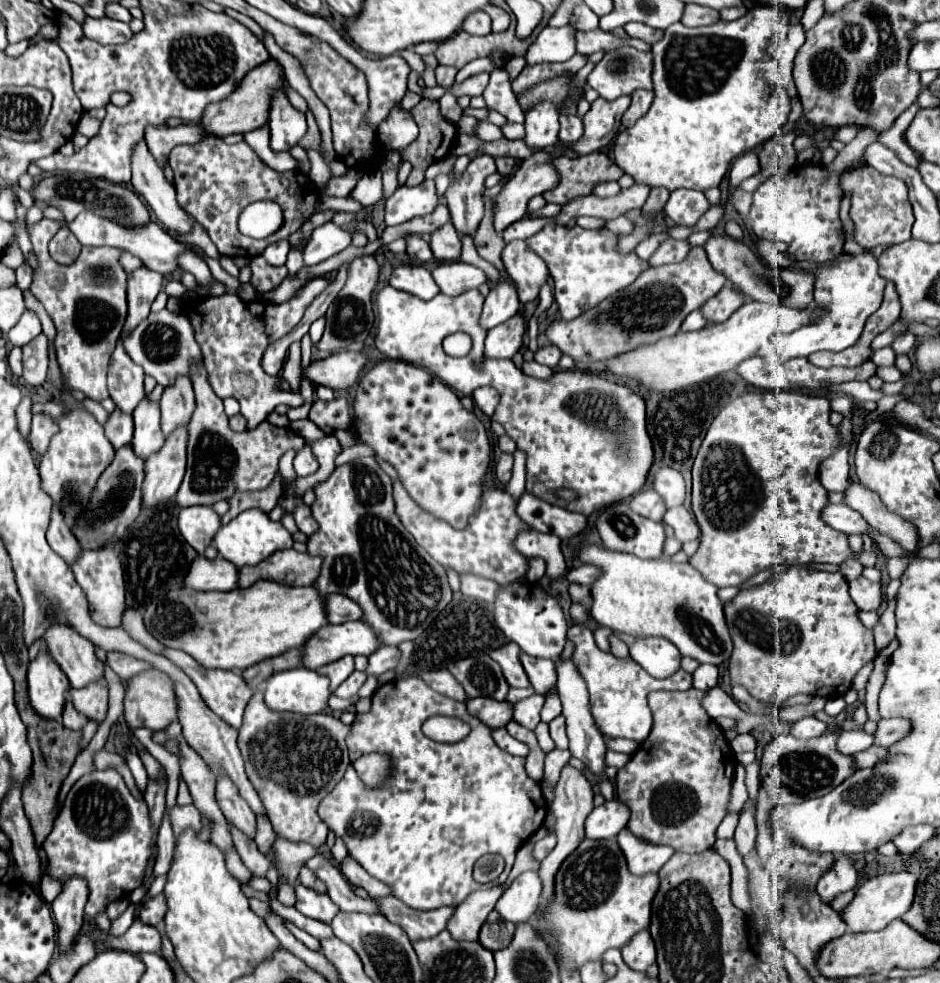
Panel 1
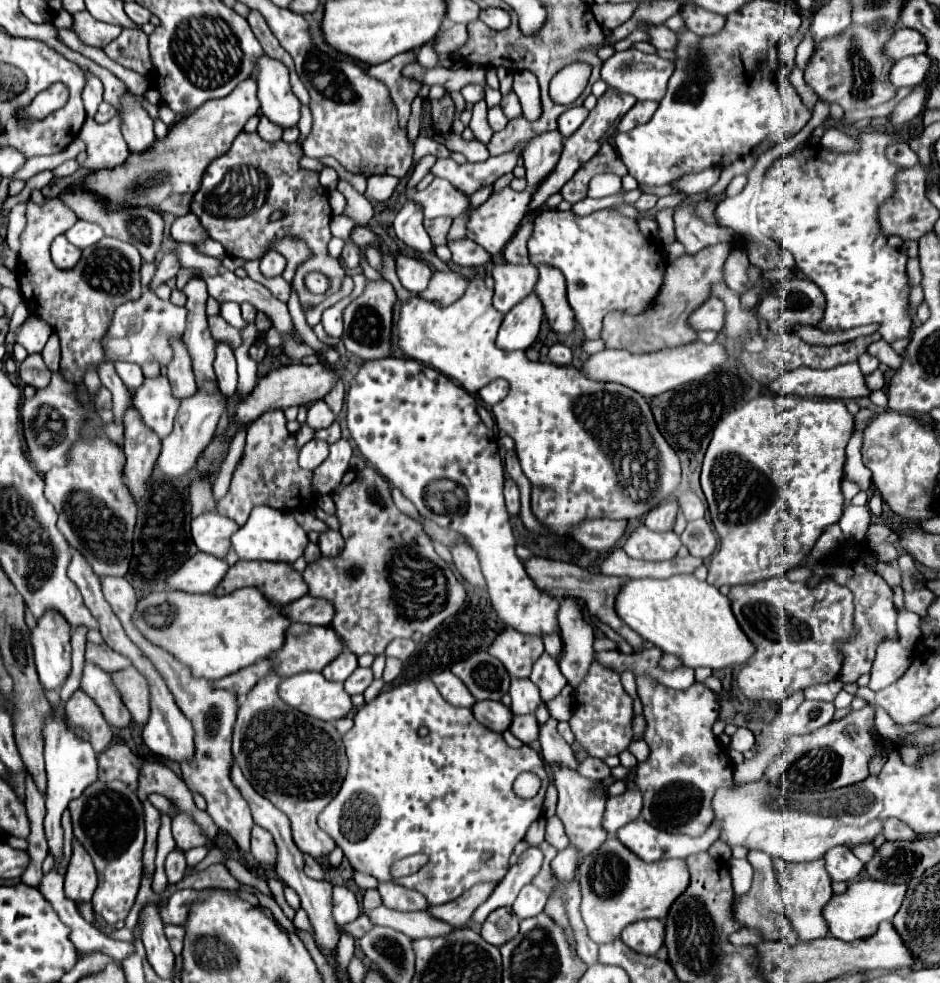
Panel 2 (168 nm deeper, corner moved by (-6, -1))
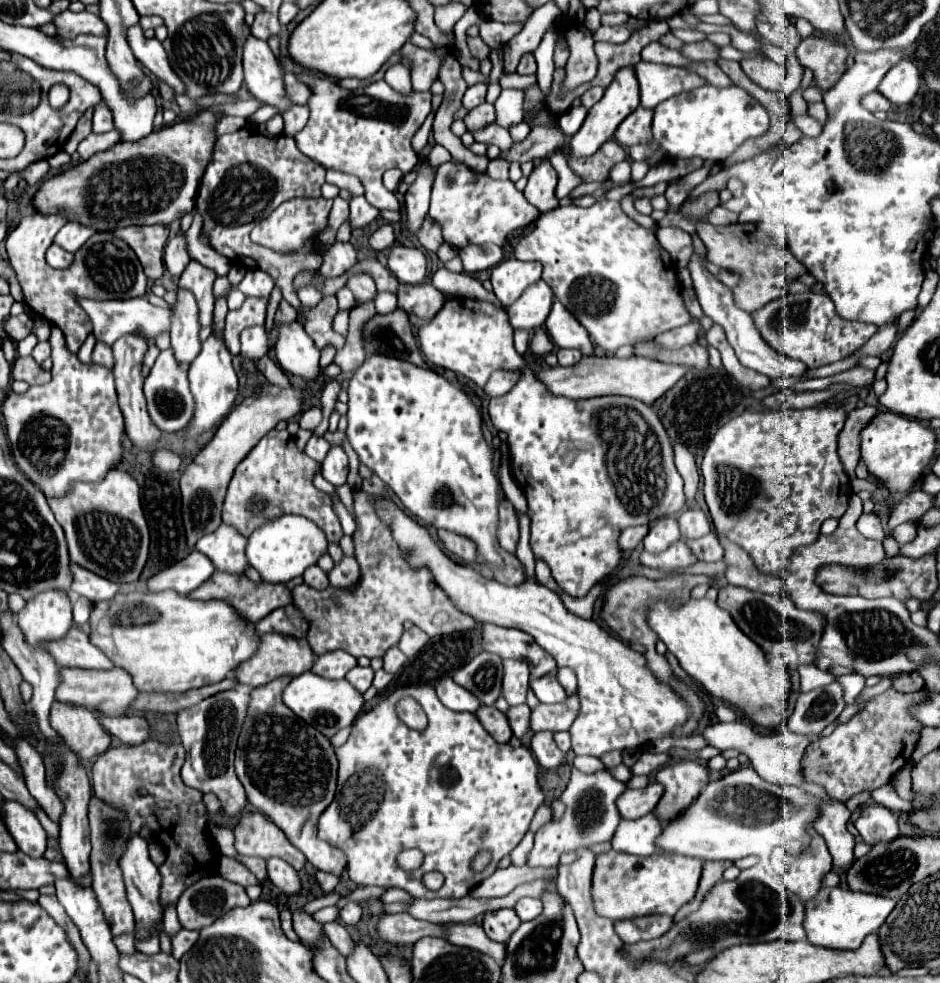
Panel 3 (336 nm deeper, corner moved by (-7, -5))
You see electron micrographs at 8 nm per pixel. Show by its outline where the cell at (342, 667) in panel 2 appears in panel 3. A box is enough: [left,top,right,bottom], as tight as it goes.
[312,650,356,678]

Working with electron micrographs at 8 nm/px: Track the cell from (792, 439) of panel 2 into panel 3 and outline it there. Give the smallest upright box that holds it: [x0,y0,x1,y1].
[702,408,850,576]

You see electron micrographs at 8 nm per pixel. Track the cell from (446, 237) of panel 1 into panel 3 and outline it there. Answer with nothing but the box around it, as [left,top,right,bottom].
[458,244,504,274]

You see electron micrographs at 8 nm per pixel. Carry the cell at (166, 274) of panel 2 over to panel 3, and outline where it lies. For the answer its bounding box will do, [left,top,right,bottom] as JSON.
[164,232,190,276]

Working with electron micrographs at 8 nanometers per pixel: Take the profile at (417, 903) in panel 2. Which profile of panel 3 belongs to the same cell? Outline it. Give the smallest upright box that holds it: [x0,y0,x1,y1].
[408,880,556,924]

